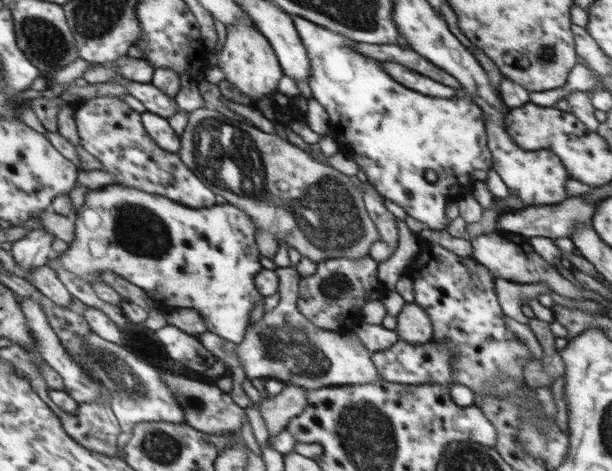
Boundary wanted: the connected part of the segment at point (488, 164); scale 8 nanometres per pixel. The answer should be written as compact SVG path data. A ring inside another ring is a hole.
M294 16L294 19L310 60L311 72L307 82L313 92L311 98L327 111L331 129L342 151L365 172L368 181L381 196L401 206L408 216L421 222L424 228L447 230L447 220L443 220L447 196L469 191L475 182L471 175L473 170L493 168L493 154L487 148L486 125L481 120L481 110L471 100L431 98L407 90L381 68L379 60L358 52L354 48L355 40L349 36L343 36L325 25L315 24L306 17ZM425 170L434 170L438 174L435 183L425 178Z

